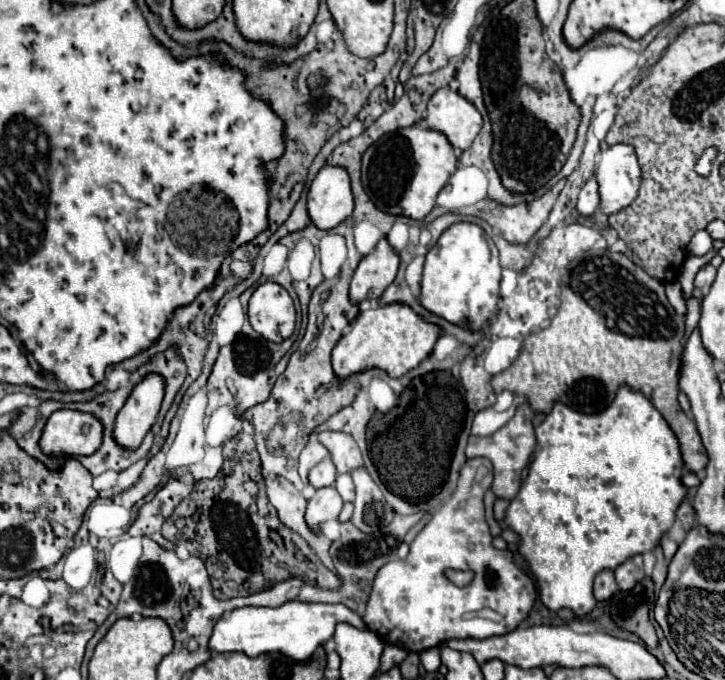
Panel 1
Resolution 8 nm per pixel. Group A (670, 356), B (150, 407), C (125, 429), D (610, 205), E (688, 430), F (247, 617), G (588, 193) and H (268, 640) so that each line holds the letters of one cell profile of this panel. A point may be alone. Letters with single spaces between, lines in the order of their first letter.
A E
B C
D
F H
G

